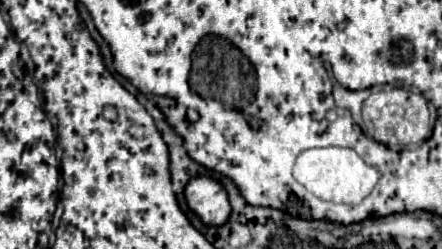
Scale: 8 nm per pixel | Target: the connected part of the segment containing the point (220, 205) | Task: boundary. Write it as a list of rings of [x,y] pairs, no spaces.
[[[192,178],[186,186],[188,208],[206,226],[224,226],[230,218],[230,202],[226,190],[212,178]]]

